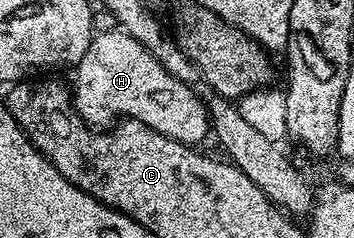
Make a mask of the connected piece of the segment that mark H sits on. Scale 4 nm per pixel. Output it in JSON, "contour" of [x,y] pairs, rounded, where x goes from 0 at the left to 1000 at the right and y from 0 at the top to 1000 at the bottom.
{"contour":[[[342,118],[266,139],[246,218],[212,269],[218,315],[201,340],[201,408],[218,479],[263,538],[297,538],[316,479],[379,496],[438,555],[554,618],[593,559],[590,466],[542,357],[511,345]]]}

